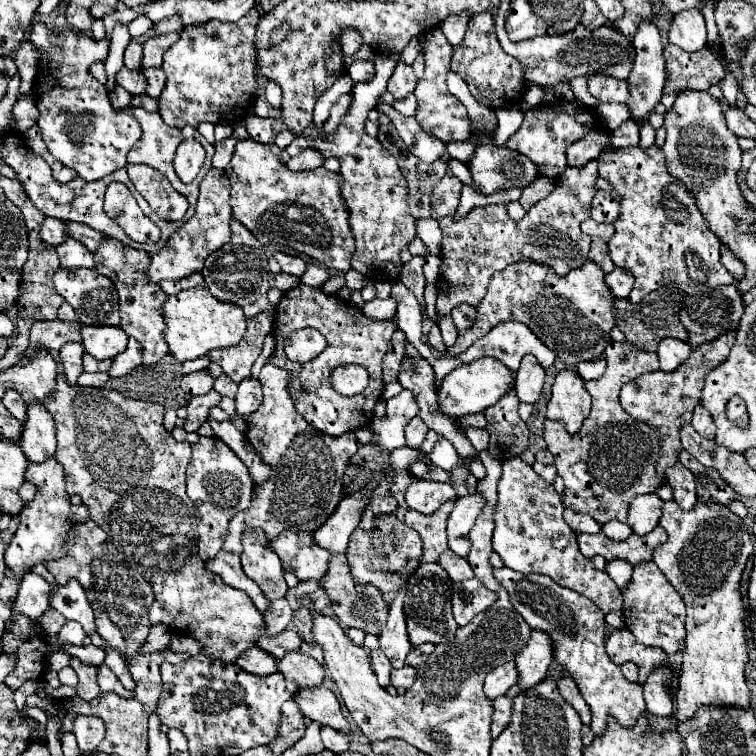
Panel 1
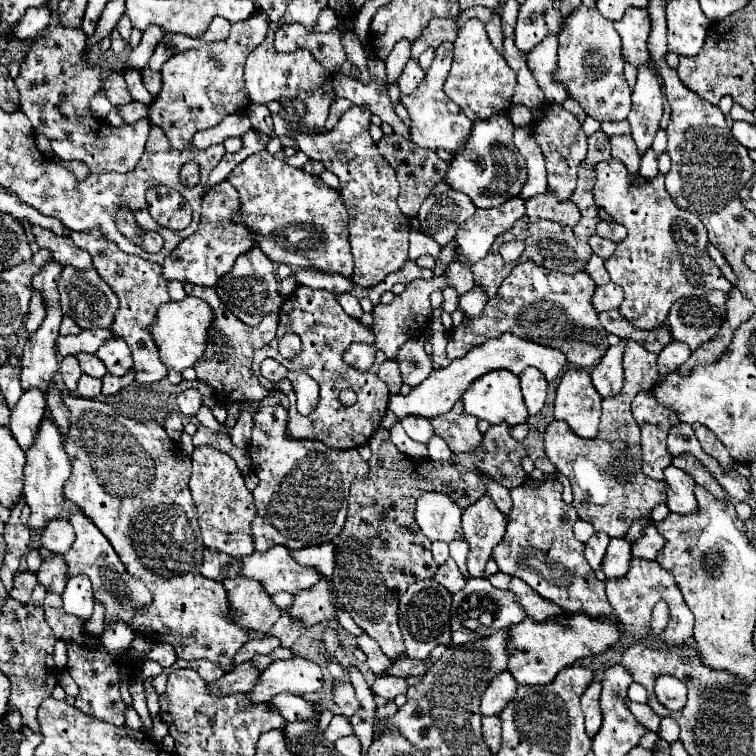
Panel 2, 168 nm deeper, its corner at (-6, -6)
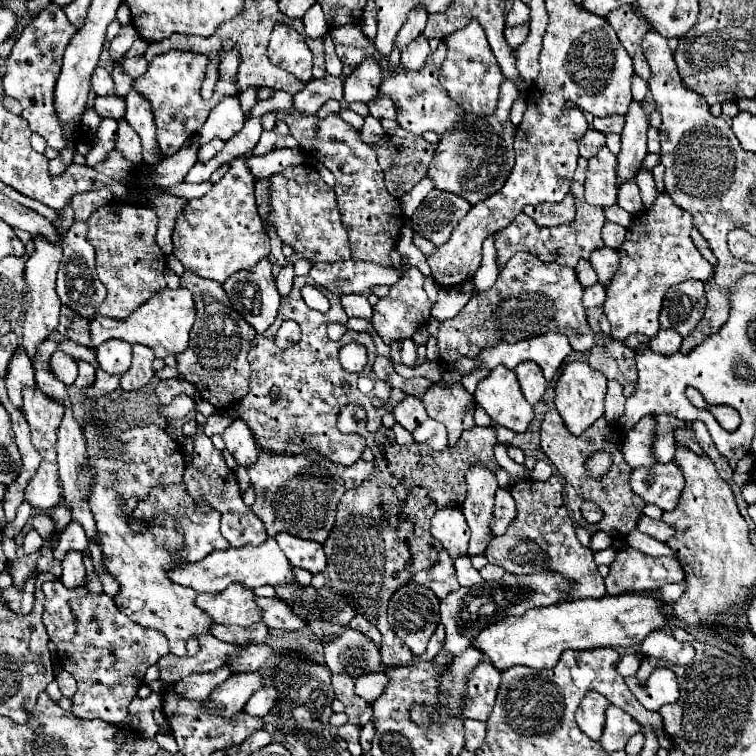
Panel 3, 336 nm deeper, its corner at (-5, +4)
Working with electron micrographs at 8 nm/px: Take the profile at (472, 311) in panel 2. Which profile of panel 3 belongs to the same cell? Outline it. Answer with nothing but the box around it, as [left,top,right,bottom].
[472,237,498,291]

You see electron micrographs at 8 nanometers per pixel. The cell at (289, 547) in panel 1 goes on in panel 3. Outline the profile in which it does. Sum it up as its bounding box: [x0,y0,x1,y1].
[170,537,296,593]

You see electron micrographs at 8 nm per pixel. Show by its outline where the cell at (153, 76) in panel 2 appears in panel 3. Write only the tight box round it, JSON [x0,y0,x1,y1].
[122,57,148,79]

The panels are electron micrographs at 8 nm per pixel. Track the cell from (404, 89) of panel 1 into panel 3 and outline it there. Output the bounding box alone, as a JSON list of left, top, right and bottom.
[402,35,430,71]

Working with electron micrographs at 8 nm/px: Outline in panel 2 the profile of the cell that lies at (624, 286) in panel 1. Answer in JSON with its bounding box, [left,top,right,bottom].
[593,283,623,313]

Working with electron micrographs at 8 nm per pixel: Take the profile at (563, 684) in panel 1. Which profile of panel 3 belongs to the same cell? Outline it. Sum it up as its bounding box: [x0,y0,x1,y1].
[576,691,610,741]

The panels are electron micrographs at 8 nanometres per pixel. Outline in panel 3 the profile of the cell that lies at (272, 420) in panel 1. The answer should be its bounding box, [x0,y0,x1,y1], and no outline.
[248,447,374,543]

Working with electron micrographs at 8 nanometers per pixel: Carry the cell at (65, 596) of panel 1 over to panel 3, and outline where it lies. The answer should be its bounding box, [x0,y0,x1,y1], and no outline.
[60,551,84,589]

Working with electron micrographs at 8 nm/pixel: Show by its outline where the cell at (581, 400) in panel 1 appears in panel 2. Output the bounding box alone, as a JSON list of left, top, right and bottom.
[555,369,601,439]

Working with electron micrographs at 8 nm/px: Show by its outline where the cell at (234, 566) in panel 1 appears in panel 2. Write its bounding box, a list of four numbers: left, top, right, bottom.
[201,549,229,581]

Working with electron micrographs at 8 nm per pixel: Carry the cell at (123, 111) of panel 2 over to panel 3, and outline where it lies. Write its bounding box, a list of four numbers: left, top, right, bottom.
[94,95,126,119]

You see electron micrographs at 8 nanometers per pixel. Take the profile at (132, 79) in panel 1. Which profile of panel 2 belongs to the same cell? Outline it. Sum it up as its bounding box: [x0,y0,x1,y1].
[103,71,131,107]

